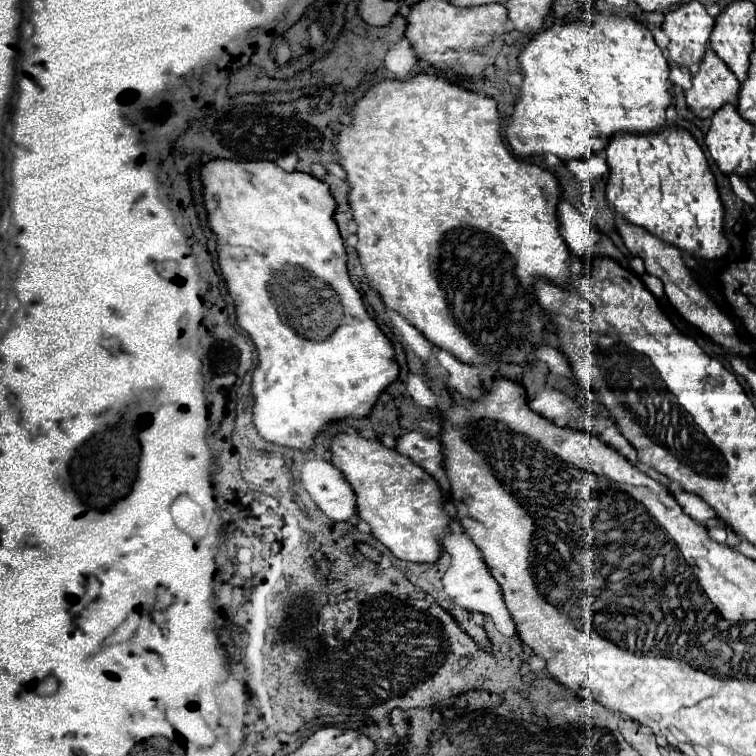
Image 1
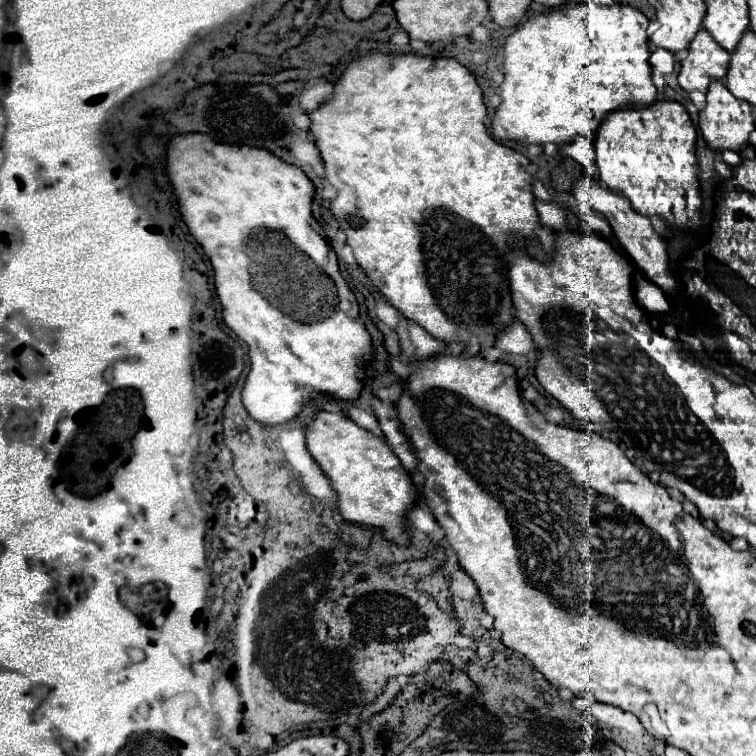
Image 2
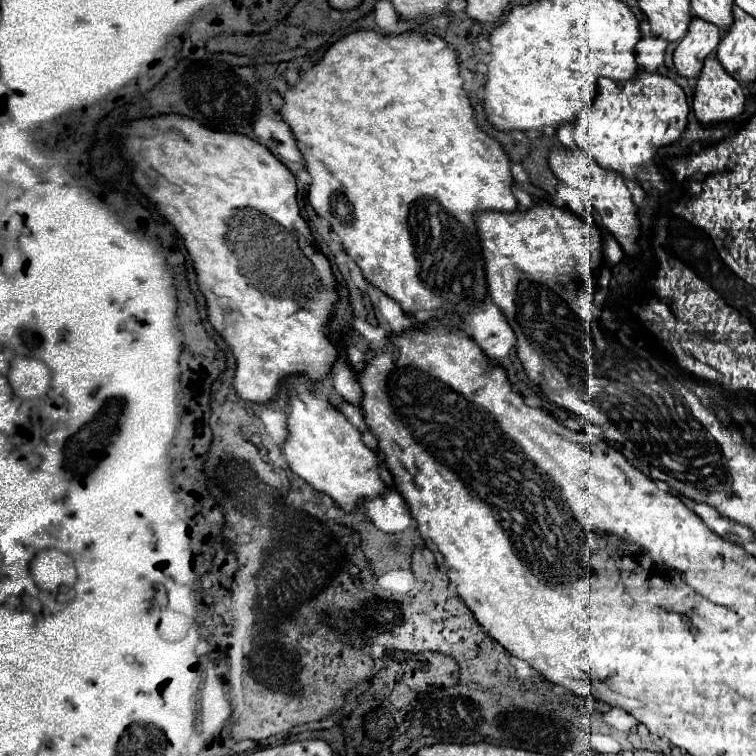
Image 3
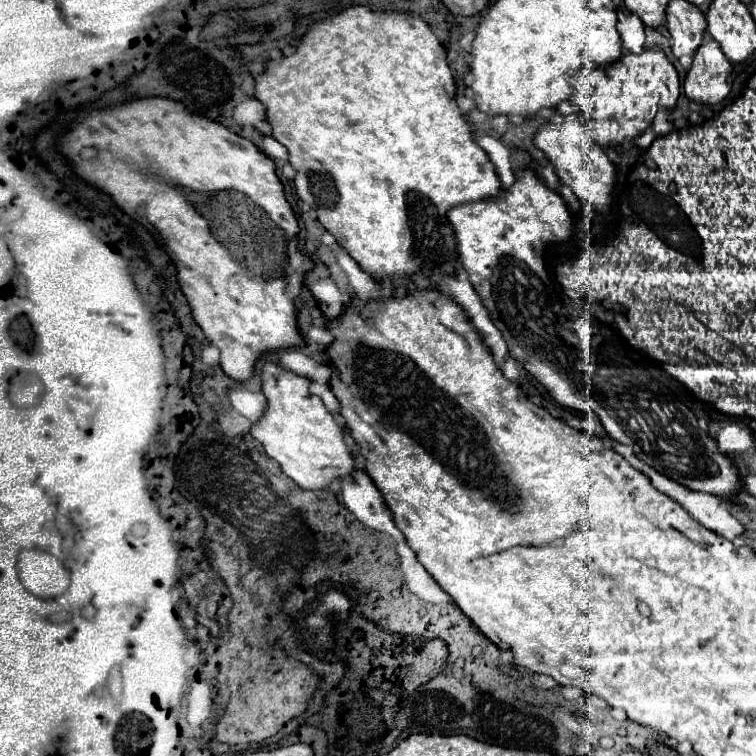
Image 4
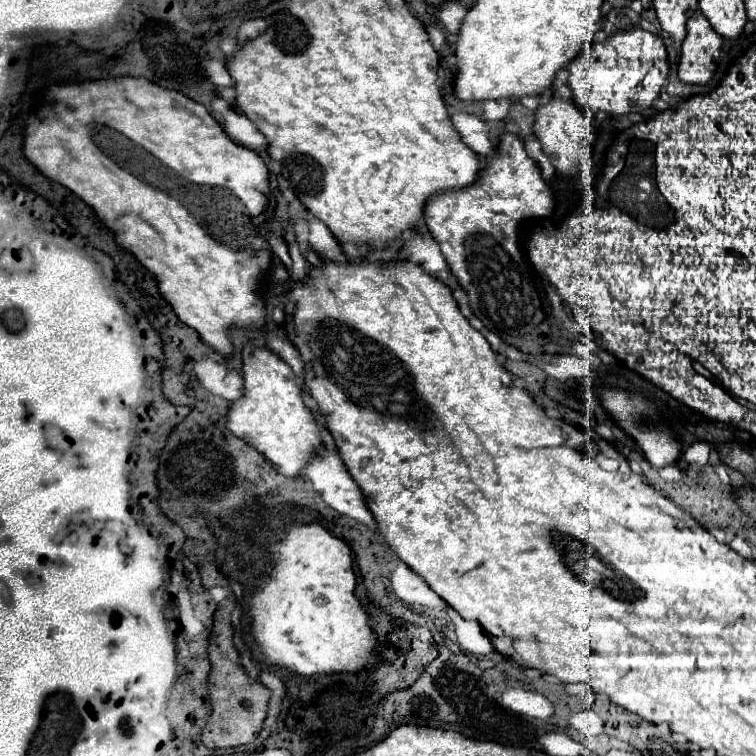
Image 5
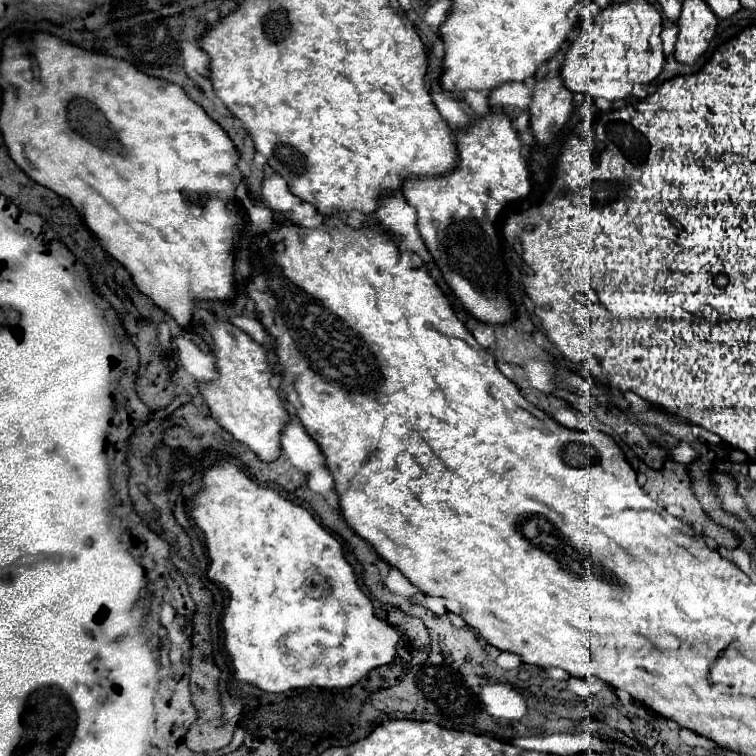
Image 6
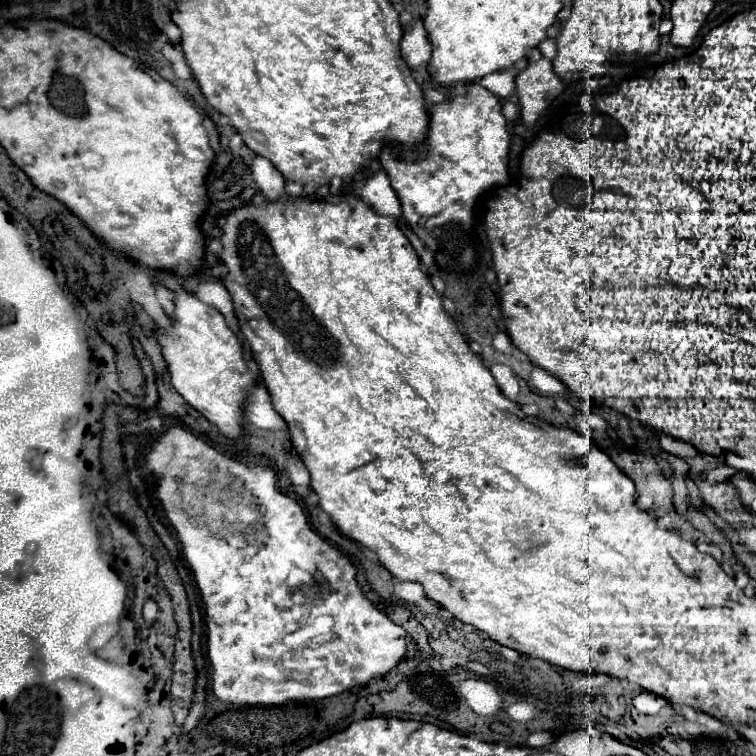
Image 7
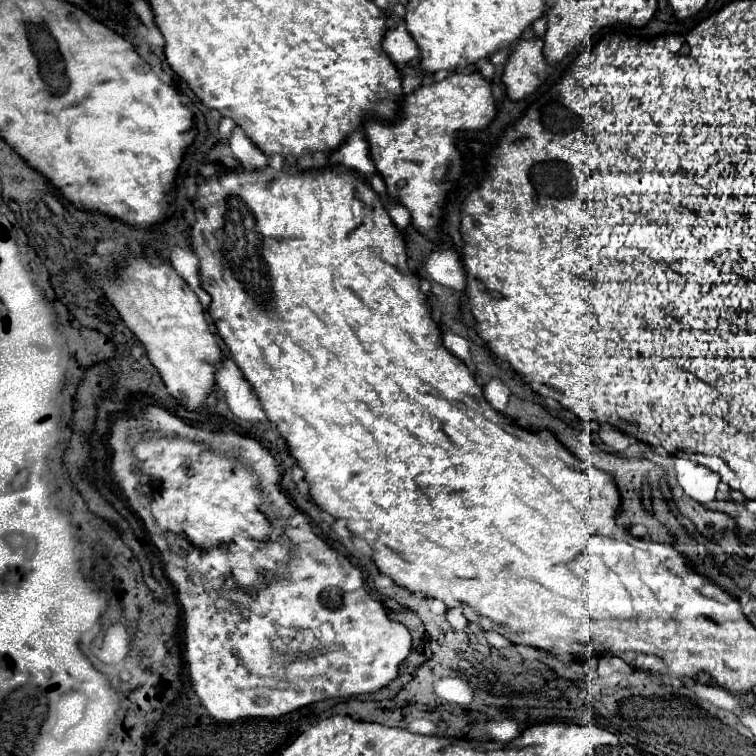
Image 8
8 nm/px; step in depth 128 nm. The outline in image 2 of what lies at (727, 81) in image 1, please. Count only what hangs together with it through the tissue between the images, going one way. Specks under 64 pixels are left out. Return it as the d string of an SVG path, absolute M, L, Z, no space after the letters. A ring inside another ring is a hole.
M704 28L688 46L688 56L680 62L678 82L684 90L706 92L712 78L724 78L728 52Z

